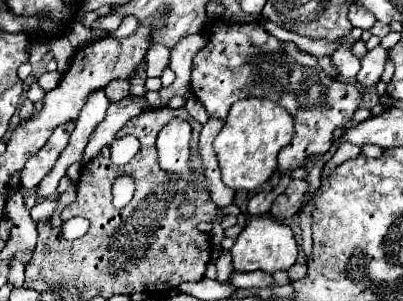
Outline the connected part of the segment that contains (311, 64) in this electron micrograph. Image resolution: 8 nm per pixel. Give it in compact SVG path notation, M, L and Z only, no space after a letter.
M214 22L210 26L210 44L196 54L194 58L194 68L192 68L192 92L196 96L196 100L206 108L210 118L218 118L224 120L228 116L228 110L234 102L242 100L242 98L270 98L274 102L278 102L280 106L284 106L296 124L296 134L292 138L292 142L278 154L278 168L282 172L282 180L276 188L269 192L263 191L253 196L247 206L249 215L262 215L270 210L272 202L286 189L290 184L290 176L288 172L294 168L302 166L302 160L308 154L318 154L318 152L328 152L334 140L334 130L336 128L344 128L354 112L358 110L360 102L362 102L362 94L360 90L350 84L350 82L338 82L330 76L326 76L322 72L322 68L318 68L316 56L300 50L294 42L282 42L276 36L268 34L260 24L226 24L226 22Z

